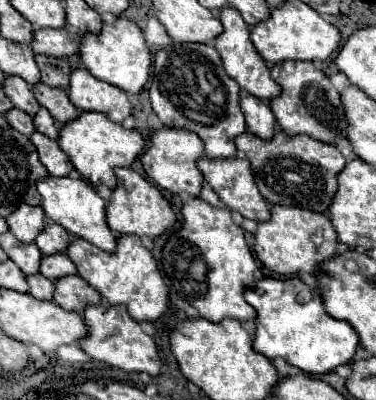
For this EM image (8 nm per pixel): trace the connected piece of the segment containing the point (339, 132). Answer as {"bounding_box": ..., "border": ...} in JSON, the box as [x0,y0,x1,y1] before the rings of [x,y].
{"bounding_box":[270,61,348,147],"border":[[[290,61],[272,65],[272,79],[282,87],[282,95],[272,99],[270,107],[276,115],[280,129],[286,135],[310,135],[334,147],[338,145],[338,141],[346,141],[348,121],[344,119],[344,105],[340,101],[340,93],[334,89],[330,79],[314,67],[314,63]]]}

